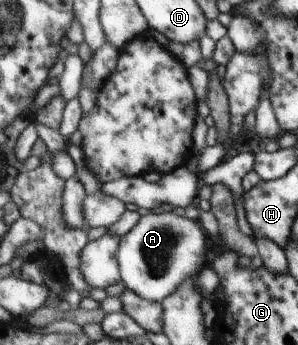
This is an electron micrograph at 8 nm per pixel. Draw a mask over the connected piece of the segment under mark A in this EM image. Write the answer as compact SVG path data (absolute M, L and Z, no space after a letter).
M180 211L141 212L137 224L122 237L117 253L123 284L145 300L161 303L182 284L182 280L196 276L205 265L205 235L198 220L190 220Z

